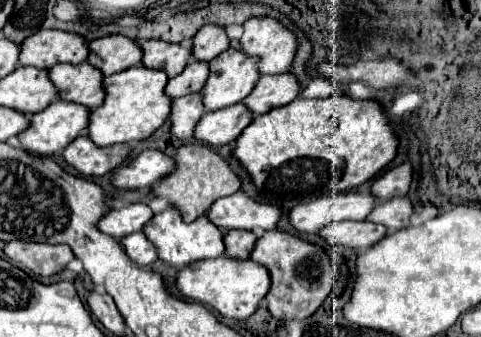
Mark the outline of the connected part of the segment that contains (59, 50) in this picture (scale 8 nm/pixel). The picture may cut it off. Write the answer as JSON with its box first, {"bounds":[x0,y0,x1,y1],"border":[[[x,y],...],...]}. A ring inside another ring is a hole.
{"bounds":[20,30,88,70],"border":[[[40,30],[20,44],[22,66],[36,66],[40,70],[50,70],[54,64],[80,64],[88,56],[88,48],[78,34],[68,34],[60,30]]]}

